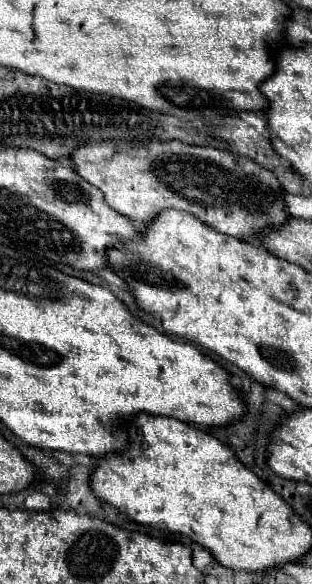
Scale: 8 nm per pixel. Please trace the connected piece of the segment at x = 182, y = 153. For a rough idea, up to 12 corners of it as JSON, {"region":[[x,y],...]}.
{"region":[[85,141],[69,159],[137,221],[163,209],[245,239],[289,217],[247,157]]}

